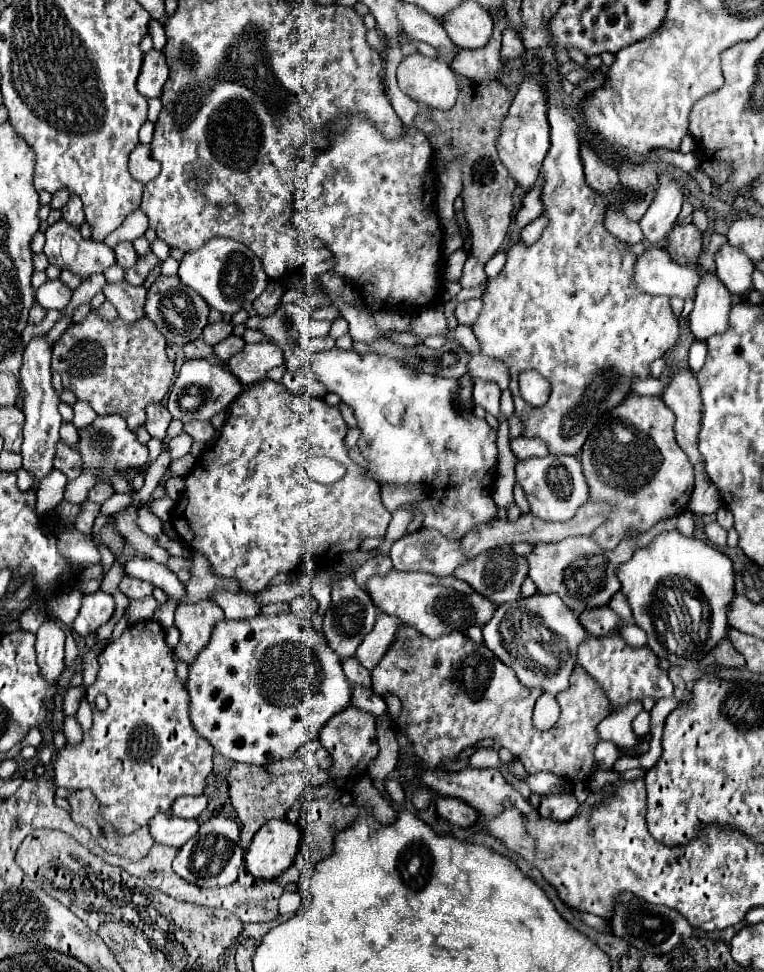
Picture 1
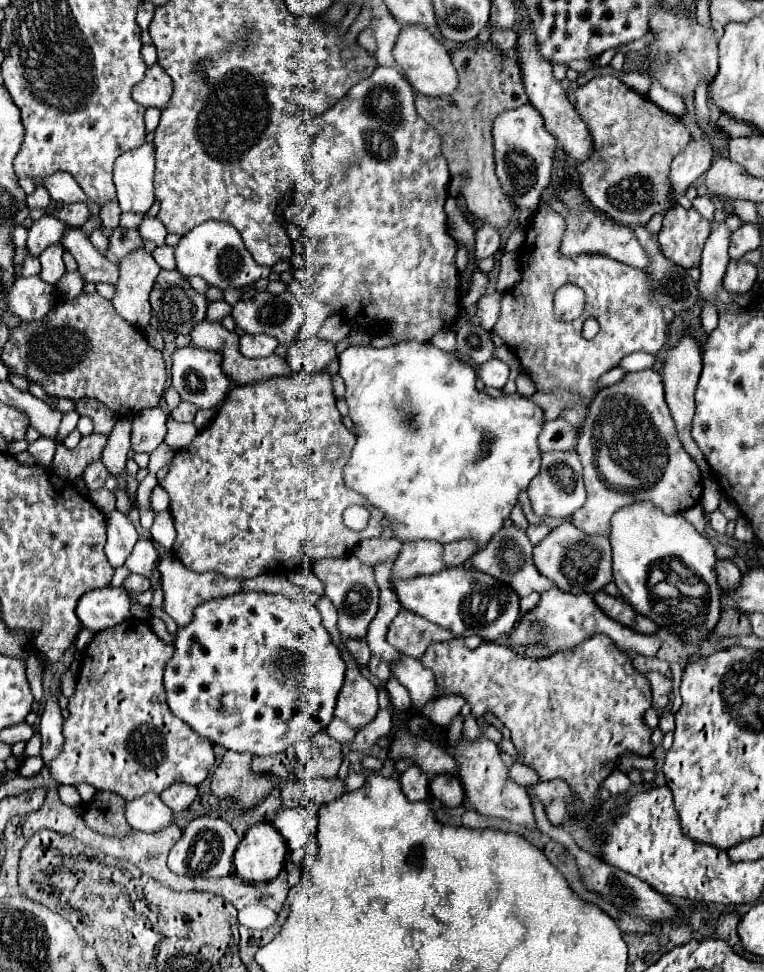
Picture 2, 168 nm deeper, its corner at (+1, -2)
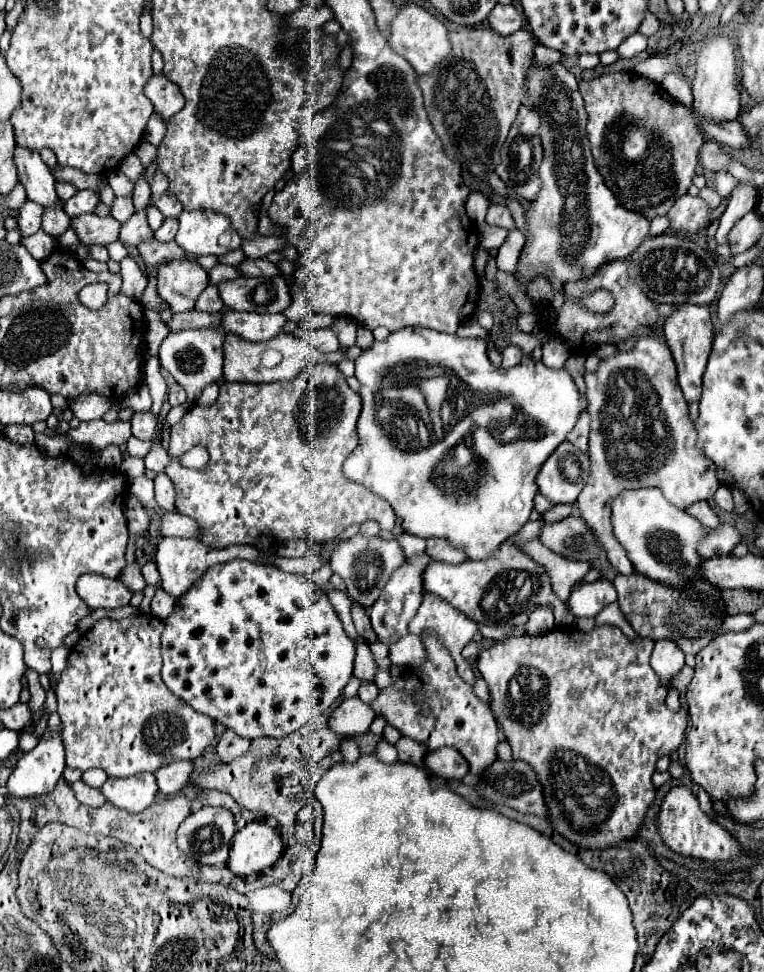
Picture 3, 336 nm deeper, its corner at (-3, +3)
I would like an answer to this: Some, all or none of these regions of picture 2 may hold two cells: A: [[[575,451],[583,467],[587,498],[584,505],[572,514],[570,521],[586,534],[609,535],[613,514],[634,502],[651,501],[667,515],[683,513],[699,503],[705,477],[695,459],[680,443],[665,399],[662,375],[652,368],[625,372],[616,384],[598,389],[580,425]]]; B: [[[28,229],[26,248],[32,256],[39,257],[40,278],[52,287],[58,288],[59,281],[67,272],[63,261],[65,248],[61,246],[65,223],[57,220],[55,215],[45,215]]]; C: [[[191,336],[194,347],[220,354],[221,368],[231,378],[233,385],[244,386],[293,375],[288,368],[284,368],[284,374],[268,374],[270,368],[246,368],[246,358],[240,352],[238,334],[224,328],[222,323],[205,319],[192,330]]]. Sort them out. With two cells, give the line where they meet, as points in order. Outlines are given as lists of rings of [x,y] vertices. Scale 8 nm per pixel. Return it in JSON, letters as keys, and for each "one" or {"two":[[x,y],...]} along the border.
{"A":"one","B":{"two":[[60,244],[49,245],[39,256]]},"C":"one"}

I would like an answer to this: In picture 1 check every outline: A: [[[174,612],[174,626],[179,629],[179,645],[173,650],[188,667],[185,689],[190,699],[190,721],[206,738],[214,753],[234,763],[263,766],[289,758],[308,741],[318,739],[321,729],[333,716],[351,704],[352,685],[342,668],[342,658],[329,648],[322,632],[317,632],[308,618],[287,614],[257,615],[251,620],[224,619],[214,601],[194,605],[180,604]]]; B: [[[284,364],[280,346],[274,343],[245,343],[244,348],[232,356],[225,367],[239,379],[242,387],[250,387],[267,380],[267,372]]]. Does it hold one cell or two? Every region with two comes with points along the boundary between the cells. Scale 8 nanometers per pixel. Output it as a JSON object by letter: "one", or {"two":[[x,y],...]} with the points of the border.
{"A":{"two":[[224,619],[220,620],[213,627],[208,642],[187,666]]},"B":"one"}

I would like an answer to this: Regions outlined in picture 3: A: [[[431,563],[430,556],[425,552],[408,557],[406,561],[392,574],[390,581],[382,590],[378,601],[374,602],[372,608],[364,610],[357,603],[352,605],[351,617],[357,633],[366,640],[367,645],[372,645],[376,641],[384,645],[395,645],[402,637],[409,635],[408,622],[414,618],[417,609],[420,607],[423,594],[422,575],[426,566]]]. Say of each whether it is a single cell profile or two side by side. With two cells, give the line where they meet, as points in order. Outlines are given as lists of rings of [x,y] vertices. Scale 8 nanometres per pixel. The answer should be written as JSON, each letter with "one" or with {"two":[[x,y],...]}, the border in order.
{"A":{"two":[[369,610],[368,618],[377,640]]}}

